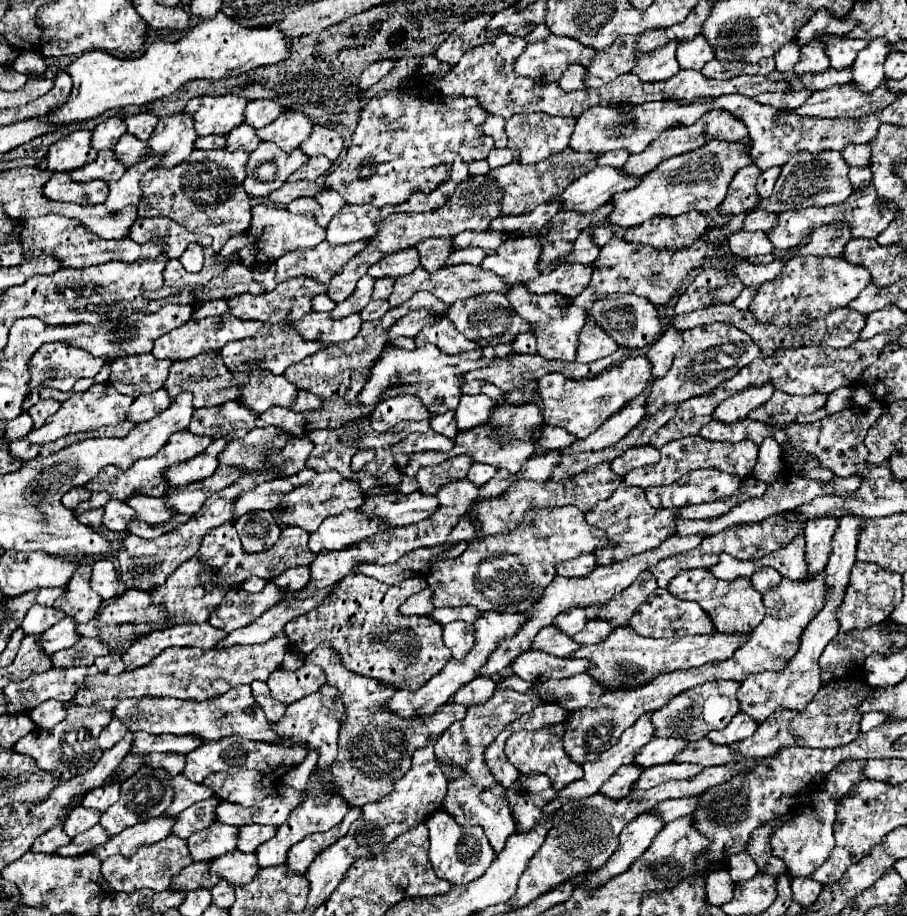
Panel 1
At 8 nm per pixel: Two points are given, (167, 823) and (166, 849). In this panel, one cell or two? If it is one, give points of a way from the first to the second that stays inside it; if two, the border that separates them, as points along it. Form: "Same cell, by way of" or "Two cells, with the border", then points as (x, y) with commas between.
Two cells, with the border (102, 863), (110, 857), (133, 857), (145, 846), (152, 846), (170, 835)

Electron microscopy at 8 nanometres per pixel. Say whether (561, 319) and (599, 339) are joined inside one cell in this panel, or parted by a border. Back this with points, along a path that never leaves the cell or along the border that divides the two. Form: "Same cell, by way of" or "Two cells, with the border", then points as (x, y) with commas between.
Two cells, with the border (576, 361), (578, 335), (579, 332), (581, 332), (581, 330), (583, 329), (583, 326), (585, 325), (588, 315)

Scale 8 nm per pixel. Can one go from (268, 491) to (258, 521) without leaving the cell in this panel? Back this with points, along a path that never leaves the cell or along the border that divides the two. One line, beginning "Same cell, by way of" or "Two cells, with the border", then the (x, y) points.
Two cells, with the border (233, 520), (240, 518), (241, 516), (243, 516), (243, 514), (263, 510), (275, 512)

